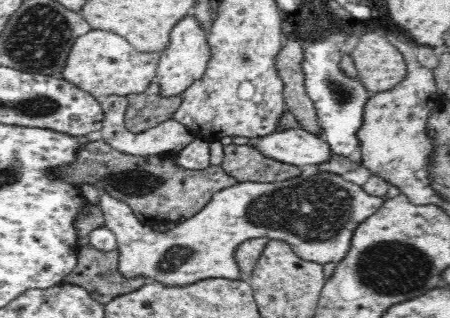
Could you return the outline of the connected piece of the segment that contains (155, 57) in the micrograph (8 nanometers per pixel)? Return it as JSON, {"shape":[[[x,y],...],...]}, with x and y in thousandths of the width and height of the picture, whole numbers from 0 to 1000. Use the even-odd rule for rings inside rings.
{"shape":[[[202,91],[162,138],[138,230],[140,248],[222,311],[244,299],[284,305],[320,292],[347,255],[358,167],[311,167],[267,110]]]}

